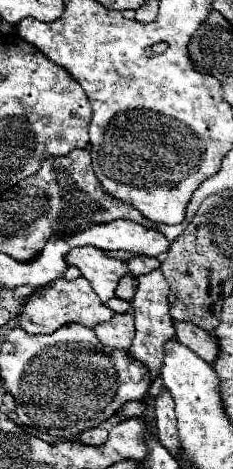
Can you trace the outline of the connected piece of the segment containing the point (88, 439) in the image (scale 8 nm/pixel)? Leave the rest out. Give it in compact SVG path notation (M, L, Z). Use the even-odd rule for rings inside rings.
M93 427L93 429L89 429L89 431L83 431L81 435L79 435L79 441L81 443L85 443L85 445L101 445L101 443L105 443L107 441L107 429L103 429L103 427Z

